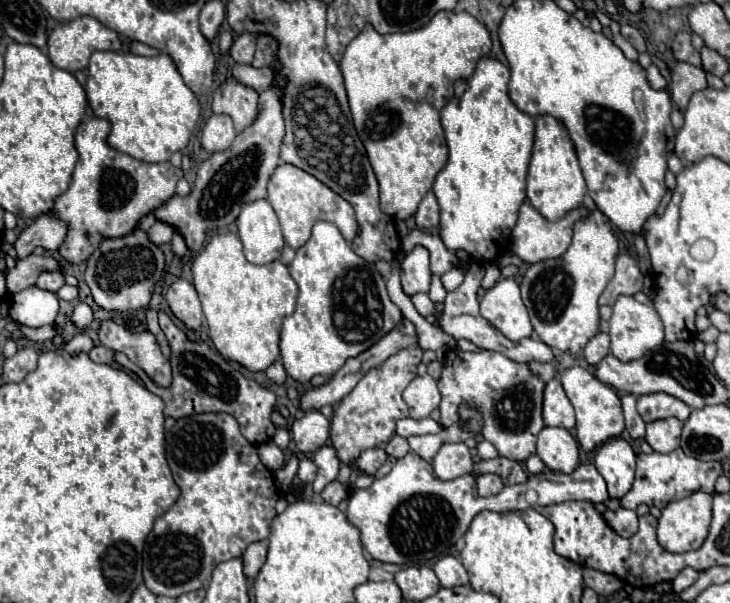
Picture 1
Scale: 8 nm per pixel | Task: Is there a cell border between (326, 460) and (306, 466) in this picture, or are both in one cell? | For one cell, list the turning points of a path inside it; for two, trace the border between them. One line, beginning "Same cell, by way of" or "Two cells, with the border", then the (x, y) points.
Two cells, with the border (310, 487), (312, 483), (315, 481), (318, 472), (317, 465), (315, 464), (315, 462), (313, 462), (311, 456)

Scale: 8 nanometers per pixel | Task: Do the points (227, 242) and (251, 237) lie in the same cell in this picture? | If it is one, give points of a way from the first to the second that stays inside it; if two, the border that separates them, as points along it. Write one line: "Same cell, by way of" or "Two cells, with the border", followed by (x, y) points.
Two cells, with the border (236, 231), (243, 243), (245, 258), (251, 264), (265, 265), (279, 259)

